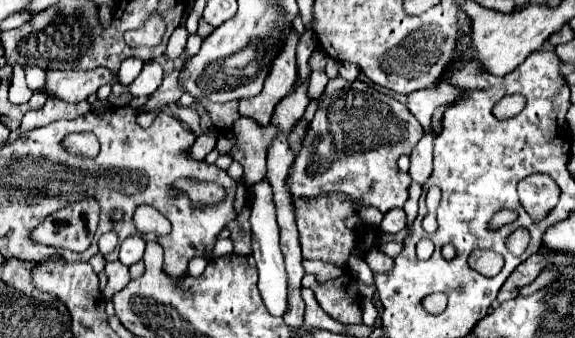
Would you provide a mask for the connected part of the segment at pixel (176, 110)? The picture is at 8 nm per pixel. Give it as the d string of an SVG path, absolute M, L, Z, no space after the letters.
M176 103L168 105L174 116L178 117L181 122L187 124L188 128L195 134L196 137L205 133L200 127L199 114L189 108L179 108Z

